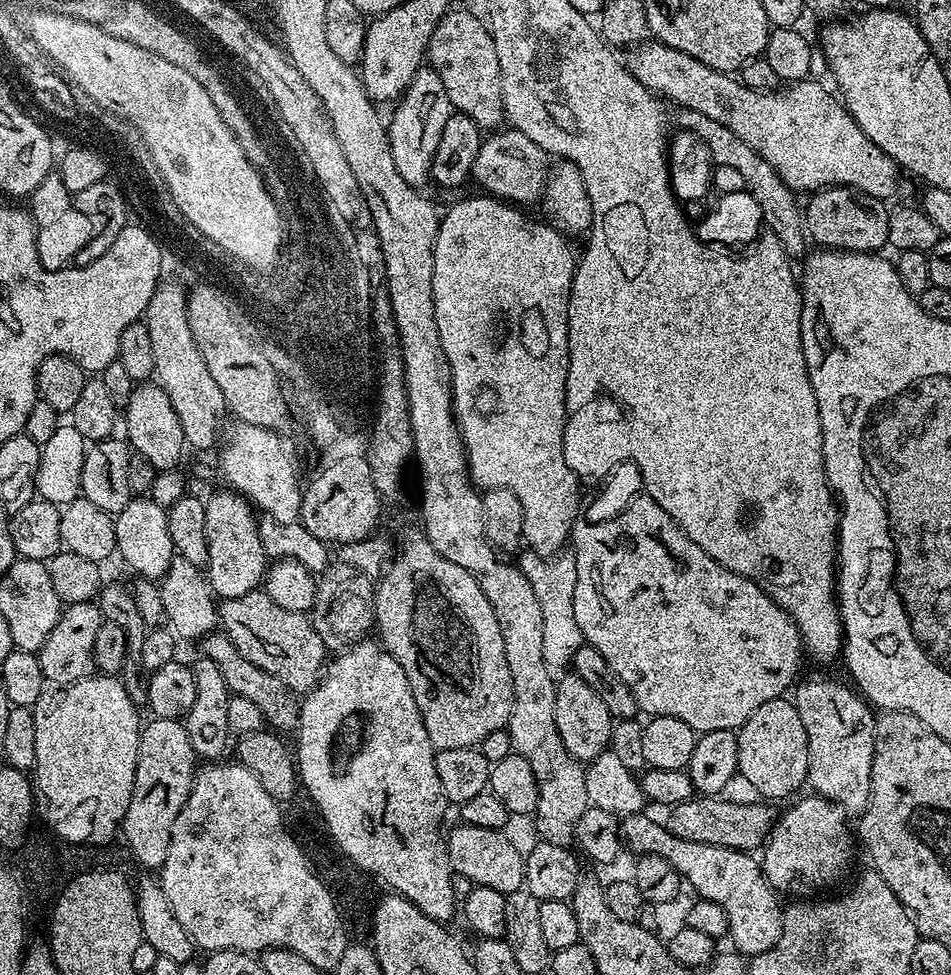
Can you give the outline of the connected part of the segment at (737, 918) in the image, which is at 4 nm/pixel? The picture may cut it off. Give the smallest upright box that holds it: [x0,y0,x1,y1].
[620,810,784,958]

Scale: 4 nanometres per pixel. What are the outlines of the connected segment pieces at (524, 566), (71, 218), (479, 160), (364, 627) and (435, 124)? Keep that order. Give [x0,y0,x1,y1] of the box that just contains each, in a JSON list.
[[518,550,584,670],[30,174,94,272],[471,126,550,206],[310,563,376,654],[387,66,454,186]]

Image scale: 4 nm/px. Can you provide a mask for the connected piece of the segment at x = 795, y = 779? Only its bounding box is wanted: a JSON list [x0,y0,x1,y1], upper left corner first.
[737,697,809,800]

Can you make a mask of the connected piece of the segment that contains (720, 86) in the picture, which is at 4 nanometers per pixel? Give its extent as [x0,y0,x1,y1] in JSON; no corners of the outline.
[626,42,901,202]

